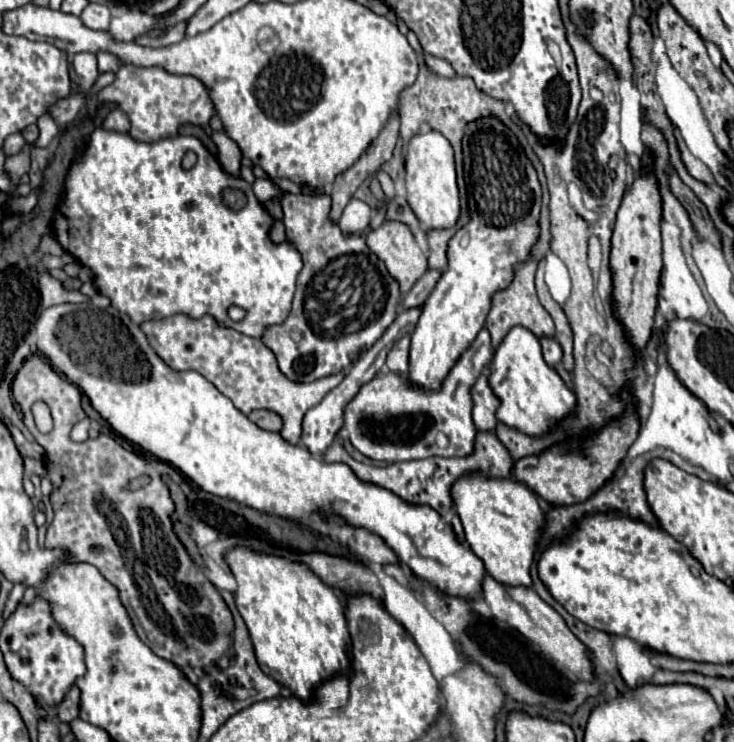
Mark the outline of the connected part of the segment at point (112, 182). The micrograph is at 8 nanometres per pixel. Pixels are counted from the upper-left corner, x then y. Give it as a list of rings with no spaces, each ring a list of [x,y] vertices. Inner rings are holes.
[[[95,128],[89,140],[81,160],[73,162],[67,172],[65,200],[55,214],[53,230],[59,244],[93,270],[101,294],[109,296],[115,308],[127,312],[137,324],[173,314],[187,314],[191,318],[211,314],[223,326],[253,338],[261,338],[267,326],[281,324],[287,318],[303,262],[289,242],[273,244],[269,240],[273,220],[257,202],[251,184],[223,172],[217,158],[193,136],[135,142],[129,134]],[[189,150],[197,154],[197,162],[185,170],[181,160]],[[225,188],[241,190],[247,196],[245,208],[227,208],[221,196]],[[229,306],[245,308],[245,318],[239,322],[231,320],[227,314]]]

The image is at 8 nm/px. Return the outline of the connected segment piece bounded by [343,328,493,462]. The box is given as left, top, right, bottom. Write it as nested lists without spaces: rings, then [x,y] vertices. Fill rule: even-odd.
[[[483,328],[471,348],[451,368],[439,392],[415,388],[405,376],[393,372],[387,372],[383,376],[377,374],[369,384],[359,390],[353,402],[349,402],[349,406],[345,408],[343,426],[349,432],[351,444],[371,460],[385,462],[417,460],[429,456],[471,456],[477,436],[477,428],[471,418],[471,388],[491,356],[491,336],[489,330]],[[439,432],[443,432],[449,440],[449,446],[445,450],[437,446]]]

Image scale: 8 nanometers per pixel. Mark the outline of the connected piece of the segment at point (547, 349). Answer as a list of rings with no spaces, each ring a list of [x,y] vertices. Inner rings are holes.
[[[551,338],[551,340],[541,340],[541,346],[543,346],[543,356],[545,356],[545,362],[549,366],[555,366],[561,362],[563,358],[563,350],[559,348],[559,344]]]

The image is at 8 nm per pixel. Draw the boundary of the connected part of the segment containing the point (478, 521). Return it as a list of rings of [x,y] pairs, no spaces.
[[[469,474],[457,480],[451,496],[455,512],[465,528],[465,540],[485,562],[487,572],[503,586],[531,588],[533,582],[529,568],[539,546],[541,530],[547,524],[537,496],[511,478],[485,478],[479,474]]]

